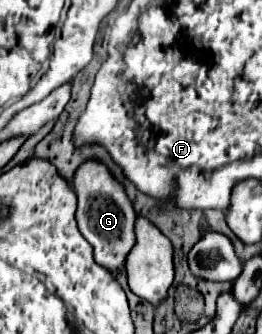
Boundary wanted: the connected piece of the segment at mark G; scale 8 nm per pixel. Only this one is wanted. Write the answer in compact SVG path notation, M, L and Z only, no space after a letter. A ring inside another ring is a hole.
M85 160L77 170L73 178L73 188L79 198L77 202L77 226L85 240L91 242L95 262L109 268L111 272L123 268L125 256L135 244L135 234L133 234L133 222L137 218L133 204L119 180L113 178L109 168L103 162L97 160Z

